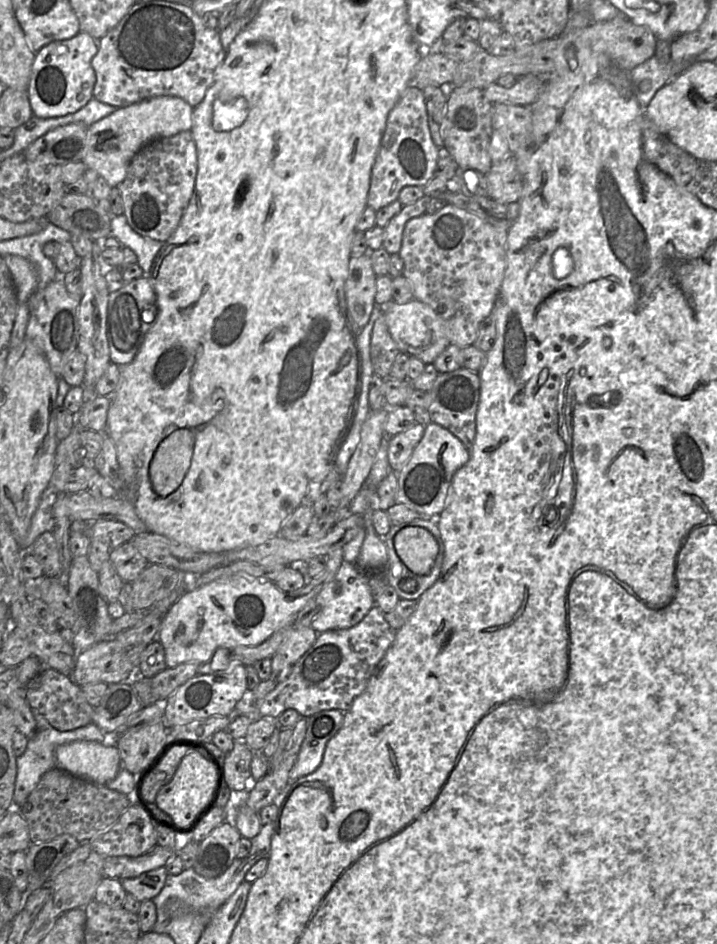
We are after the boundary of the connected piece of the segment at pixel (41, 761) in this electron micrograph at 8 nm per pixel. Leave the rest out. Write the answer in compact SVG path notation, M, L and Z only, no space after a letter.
M39 712L35 713L35 719L36 732L28 738L26 750L17 758L17 775L13 793L13 804L23 804L29 794L36 788L42 776L56 766L55 750L58 746L75 741L96 741L101 743L110 741L109 735L93 722L73 730L60 731L54 728Z

